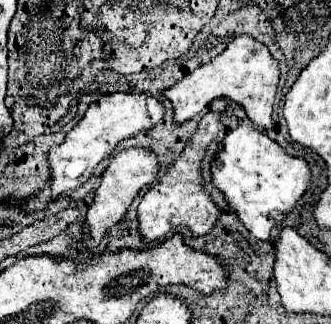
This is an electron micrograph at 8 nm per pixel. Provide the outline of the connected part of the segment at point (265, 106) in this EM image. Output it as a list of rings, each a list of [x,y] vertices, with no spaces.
[[[242,34],[236,36],[220,56],[212,58],[208,64],[202,64],[200,68],[184,76],[180,82],[164,90],[164,96],[170,100],[174,108],[174,124],[182,124],[194,118],[202,108],[206,108],[216,98],[228,98],[240,104],[256,126],[268,130],[274,126],[272,106],[274,106],[278,76],[280,76],[278,62],[272,58],[268,48],[262,42]]]

